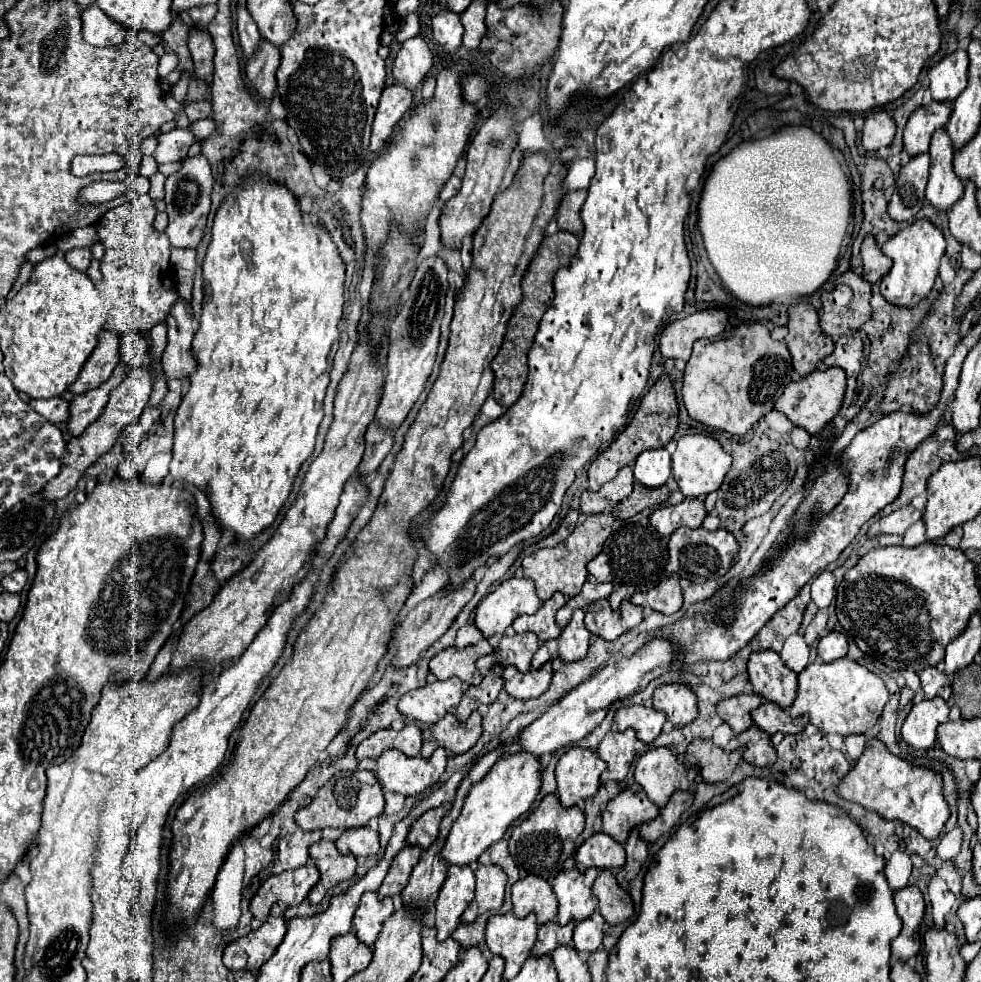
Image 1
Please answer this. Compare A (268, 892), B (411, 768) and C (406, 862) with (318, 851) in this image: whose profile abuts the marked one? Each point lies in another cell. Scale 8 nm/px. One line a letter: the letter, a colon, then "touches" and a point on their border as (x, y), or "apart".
A: touches (316, 867)
B: apart
C: apart

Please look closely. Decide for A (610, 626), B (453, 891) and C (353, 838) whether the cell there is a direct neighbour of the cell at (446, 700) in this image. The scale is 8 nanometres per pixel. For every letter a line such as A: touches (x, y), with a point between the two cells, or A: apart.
A: apart
B: apart
C: apart

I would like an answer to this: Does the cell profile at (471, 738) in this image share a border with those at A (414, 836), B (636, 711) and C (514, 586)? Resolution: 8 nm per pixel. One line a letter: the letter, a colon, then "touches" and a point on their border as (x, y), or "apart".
A: apart
B: apart
C: apart

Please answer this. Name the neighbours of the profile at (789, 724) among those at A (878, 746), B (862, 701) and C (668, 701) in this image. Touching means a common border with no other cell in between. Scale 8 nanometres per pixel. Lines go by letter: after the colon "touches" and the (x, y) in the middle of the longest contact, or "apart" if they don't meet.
A: apart
B: touches (799, 716)
C: apart

